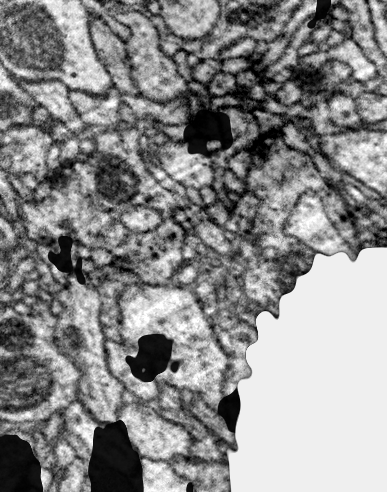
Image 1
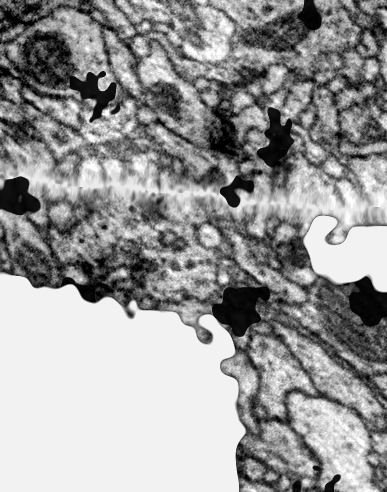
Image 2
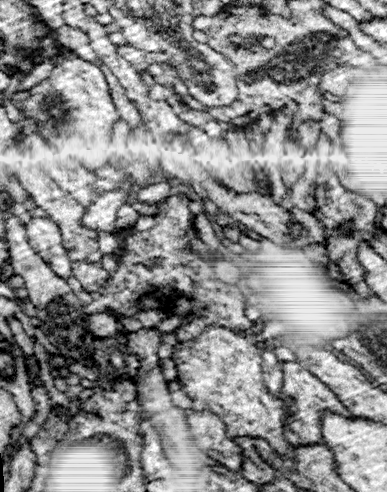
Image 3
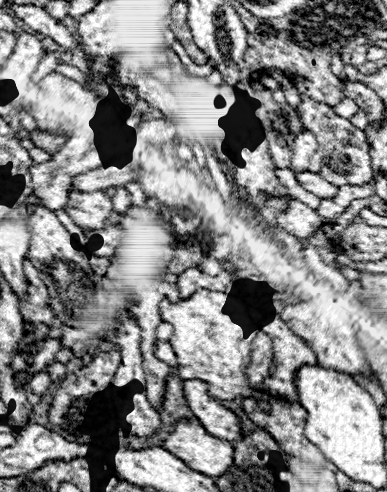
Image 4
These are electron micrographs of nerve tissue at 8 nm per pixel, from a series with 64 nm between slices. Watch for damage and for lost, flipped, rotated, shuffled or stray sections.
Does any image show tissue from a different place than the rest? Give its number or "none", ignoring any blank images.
none

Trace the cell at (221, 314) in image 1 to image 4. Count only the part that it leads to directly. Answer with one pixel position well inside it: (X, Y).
(289, 355)

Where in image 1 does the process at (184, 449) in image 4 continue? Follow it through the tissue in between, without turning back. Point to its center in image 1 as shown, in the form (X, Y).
(157, 439)

